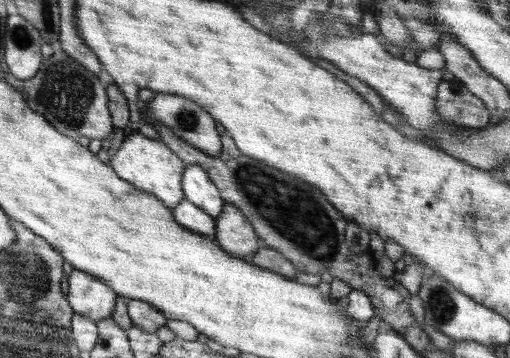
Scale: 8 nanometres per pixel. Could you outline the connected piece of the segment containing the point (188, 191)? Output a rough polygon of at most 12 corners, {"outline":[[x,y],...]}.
{"outline":[[200,165],[184,167],[187,201],[214,218],[225,204]]}

